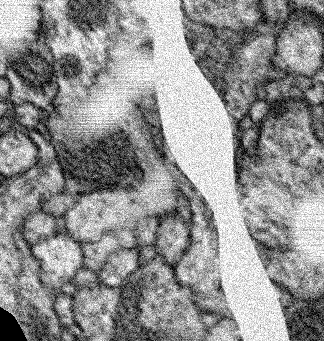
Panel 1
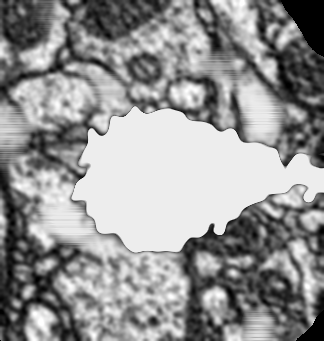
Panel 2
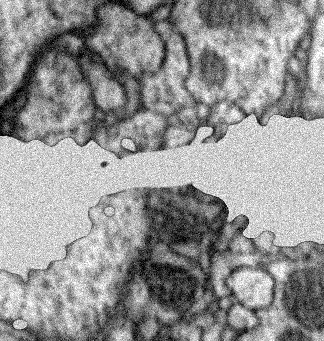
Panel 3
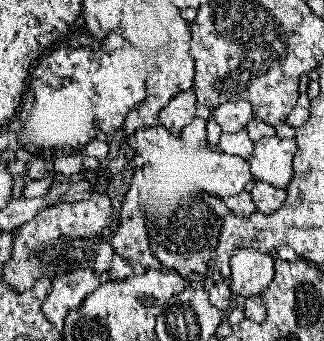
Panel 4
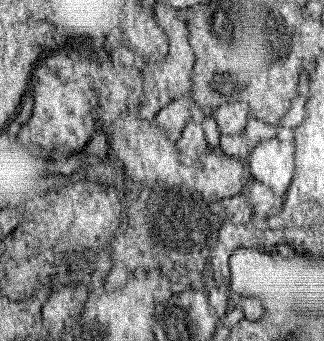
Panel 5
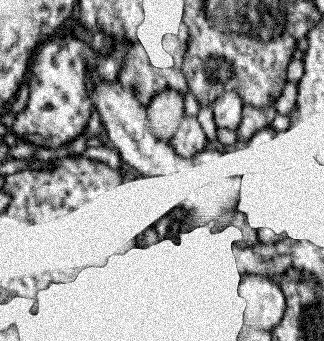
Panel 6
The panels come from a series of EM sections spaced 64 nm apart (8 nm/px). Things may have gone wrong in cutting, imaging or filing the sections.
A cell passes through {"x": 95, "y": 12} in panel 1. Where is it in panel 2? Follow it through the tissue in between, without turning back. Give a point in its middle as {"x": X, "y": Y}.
{"x": 239, "y": 338}

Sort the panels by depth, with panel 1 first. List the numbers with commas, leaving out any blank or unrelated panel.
1, 4, 5, 6, 2, 3

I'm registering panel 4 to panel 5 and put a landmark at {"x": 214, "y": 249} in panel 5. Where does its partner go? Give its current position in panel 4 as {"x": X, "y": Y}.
{"x": 214, "y": 249}

